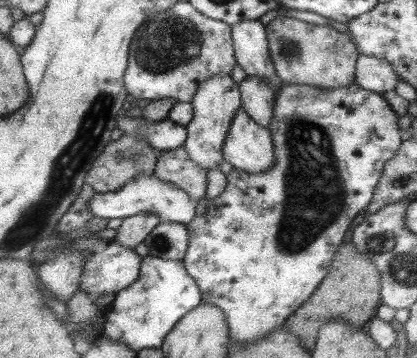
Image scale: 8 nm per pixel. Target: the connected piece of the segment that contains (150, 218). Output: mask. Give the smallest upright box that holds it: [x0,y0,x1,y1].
[114,212,159,249]

